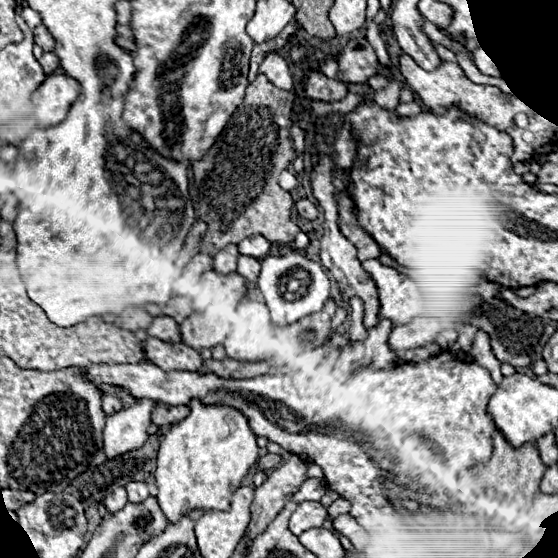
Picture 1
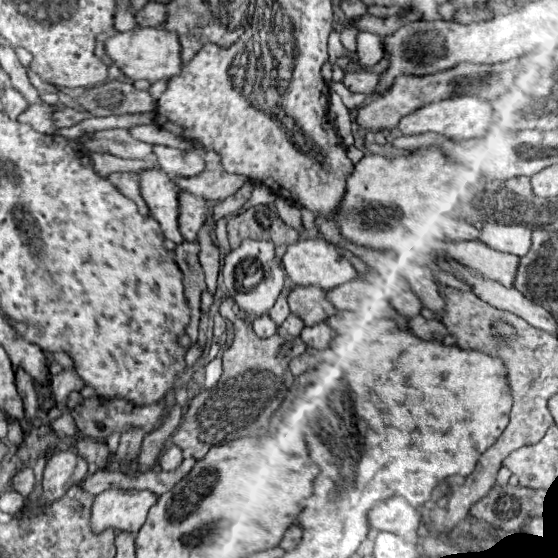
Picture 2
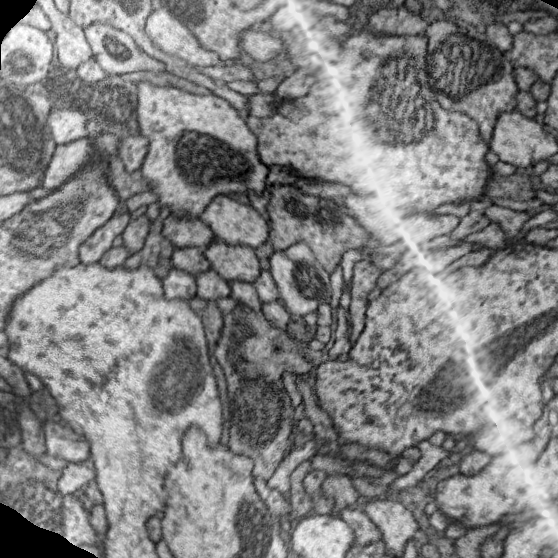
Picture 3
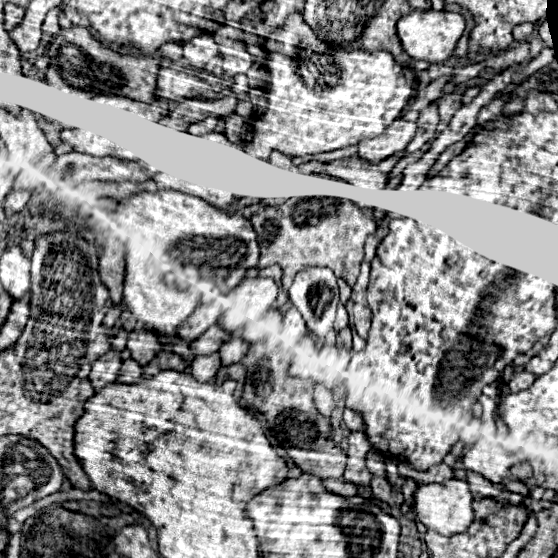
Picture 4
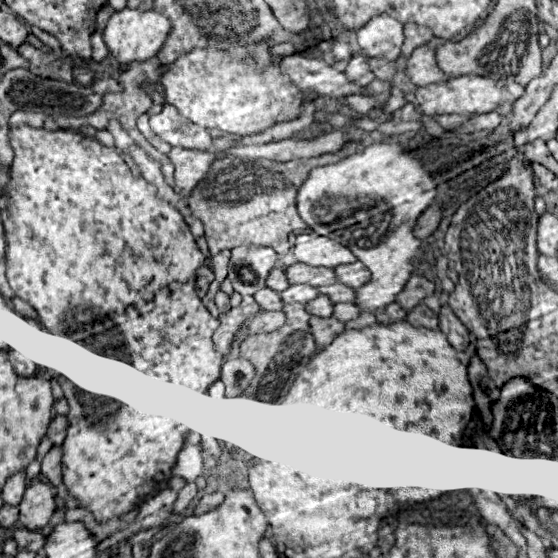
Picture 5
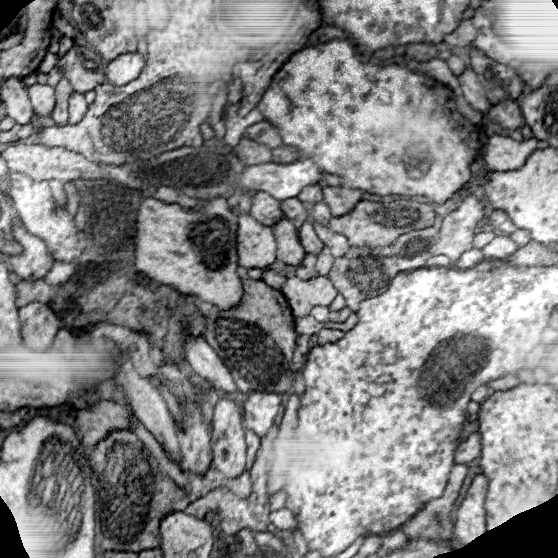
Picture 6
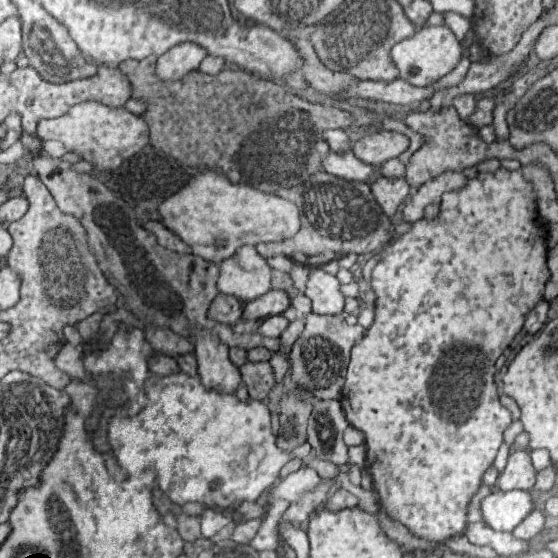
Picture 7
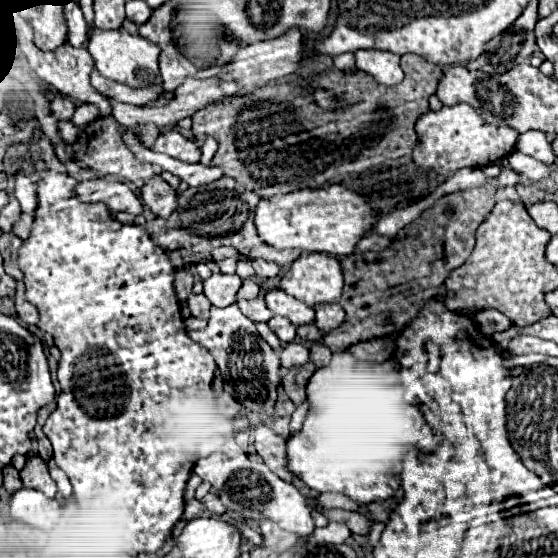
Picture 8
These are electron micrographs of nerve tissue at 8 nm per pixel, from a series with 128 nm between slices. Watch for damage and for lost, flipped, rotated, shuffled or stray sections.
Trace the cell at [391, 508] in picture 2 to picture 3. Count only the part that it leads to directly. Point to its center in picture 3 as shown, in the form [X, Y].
[64, 443]

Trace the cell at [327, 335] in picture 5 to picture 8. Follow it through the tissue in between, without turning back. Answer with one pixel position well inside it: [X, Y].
[295, 382]

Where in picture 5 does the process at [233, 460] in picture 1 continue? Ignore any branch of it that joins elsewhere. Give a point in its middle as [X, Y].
[365, 205]

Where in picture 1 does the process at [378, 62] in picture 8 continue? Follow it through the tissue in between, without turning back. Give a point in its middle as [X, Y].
[328, 548]

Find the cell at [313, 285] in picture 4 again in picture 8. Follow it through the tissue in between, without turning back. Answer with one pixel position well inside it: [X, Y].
[222, 290]

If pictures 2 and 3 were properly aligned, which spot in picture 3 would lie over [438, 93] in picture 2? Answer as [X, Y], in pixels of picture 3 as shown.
[203, 21]

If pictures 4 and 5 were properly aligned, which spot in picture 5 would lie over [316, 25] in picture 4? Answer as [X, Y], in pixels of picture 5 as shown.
[255, 9]

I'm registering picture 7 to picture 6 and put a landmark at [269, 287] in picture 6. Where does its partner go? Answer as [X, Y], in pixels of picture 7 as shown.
[291, 259]

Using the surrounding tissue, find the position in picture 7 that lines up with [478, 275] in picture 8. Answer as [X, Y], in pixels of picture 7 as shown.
[79, 275]

